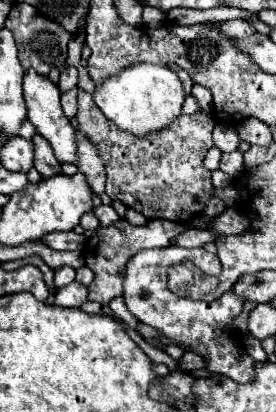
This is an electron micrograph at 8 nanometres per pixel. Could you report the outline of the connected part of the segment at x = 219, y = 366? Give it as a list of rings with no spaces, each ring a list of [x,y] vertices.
[[[168,246],[168,248],[156,248],[156,250],[142,250],[138,252],[132,260],[128,260],[126,266],[126,278],[124,278],[124,298],[126,298],[126,306],[128,310],[144,324],[158,328],[166,338],[176,340],[176,342],[184,342],[188,346],[192,346],[192,352],[200,354],[206,360],[206,368],[210,372],[228,376],[236,382],[246,382],[252,380],[254,376],[254,360],[246,354],[242,354],[242,350],[236,346],[236,342],[232,340],[232,336],[228,334],[232,320],[242,312],[242,304],[244,300],[240,300],[240,296],[236,296],[234,292],[226,292],[222,298],[212,300],[212,302],[196,302],[196,300],[188,300],[188,298],[180,298],[176,294],[170,294],[168,286],[166,286],[166,278],[168,278],[168,268],[180,262],[194,262],[200,266],[220,266],[220,260],[216,254],[206,252],[204,248],[176,248],[176,246]]]

